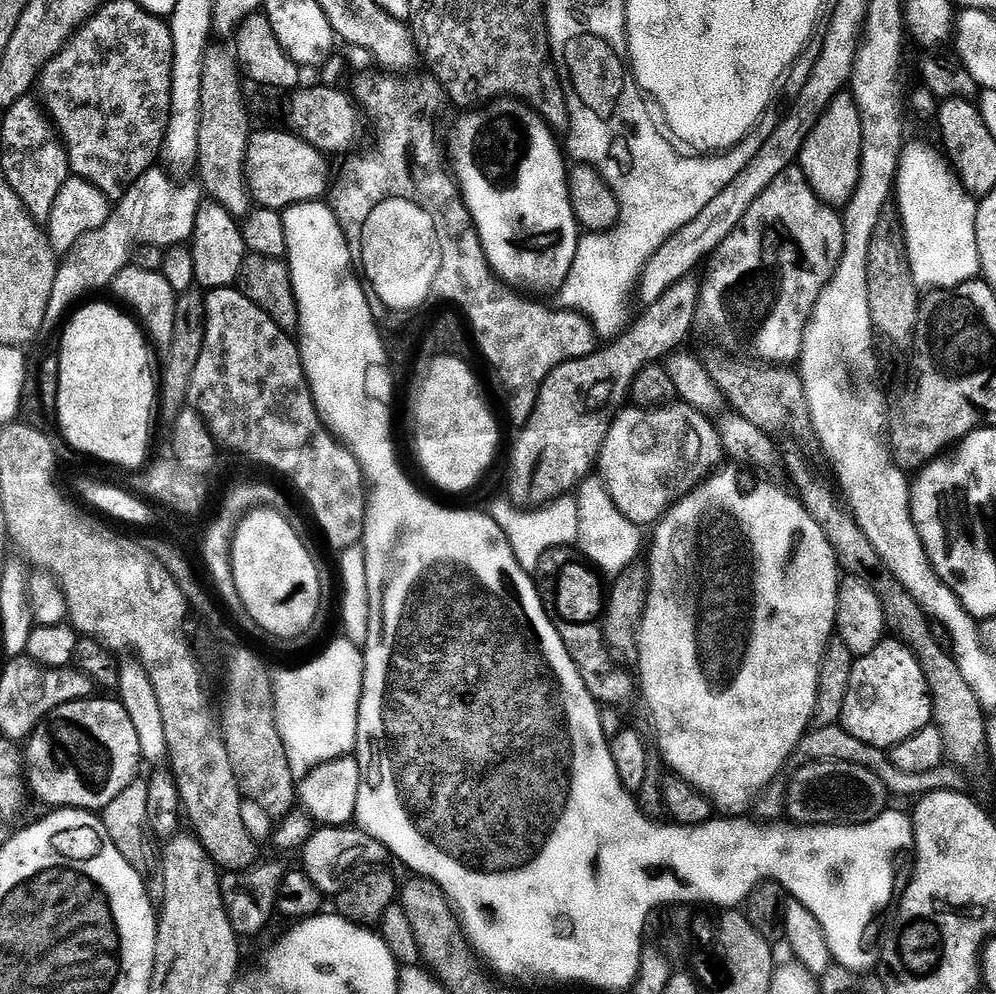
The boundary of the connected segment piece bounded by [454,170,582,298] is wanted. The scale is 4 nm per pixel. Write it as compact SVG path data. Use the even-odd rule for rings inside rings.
M464 170L454 172L454 176L491 271L500 274L512 287L509 289L521 288L521 293L533 292L536 298L558 293L570 274L576 248L582 243L582 232L571 206L570 194L526 196L528 178L520 178L516 188L500 194L484 180L470 180Z

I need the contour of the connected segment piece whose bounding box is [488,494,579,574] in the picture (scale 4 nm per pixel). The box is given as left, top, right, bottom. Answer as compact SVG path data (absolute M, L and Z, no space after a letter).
M565 494L551 504L535 509L532 514L524 514L507 499L496 501L488 514L504 533L505 541L524 570L530 574L536 573L544 554L560 546L575 545L579 536L579 517L576 515L576 496Z

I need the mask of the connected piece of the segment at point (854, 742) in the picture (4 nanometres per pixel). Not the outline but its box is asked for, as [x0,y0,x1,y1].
[789,724,972,798]

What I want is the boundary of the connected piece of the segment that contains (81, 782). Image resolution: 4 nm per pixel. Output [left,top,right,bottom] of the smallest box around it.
[22,699,142,813]

